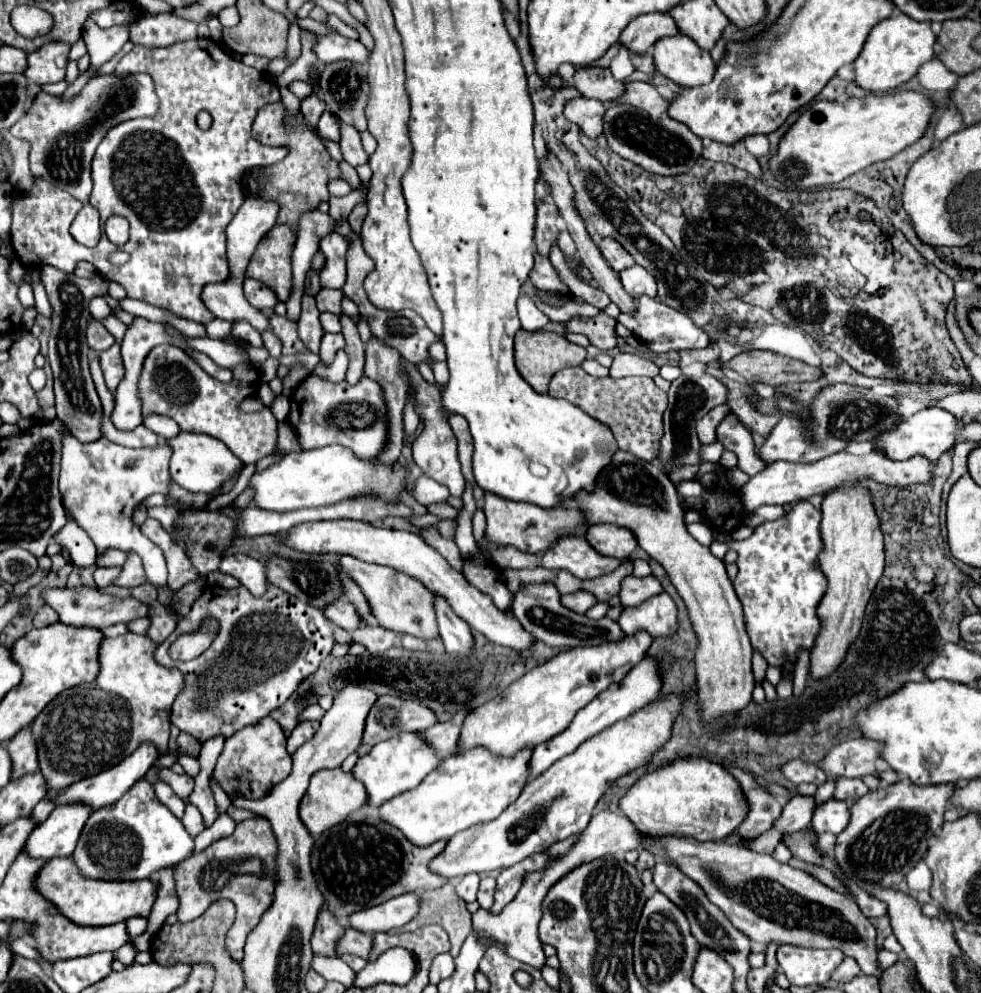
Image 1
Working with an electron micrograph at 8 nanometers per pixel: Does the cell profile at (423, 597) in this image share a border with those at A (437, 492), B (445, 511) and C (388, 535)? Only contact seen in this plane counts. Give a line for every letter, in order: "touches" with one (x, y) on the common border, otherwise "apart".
A: apart
B: apart
C: touches (389, 566)

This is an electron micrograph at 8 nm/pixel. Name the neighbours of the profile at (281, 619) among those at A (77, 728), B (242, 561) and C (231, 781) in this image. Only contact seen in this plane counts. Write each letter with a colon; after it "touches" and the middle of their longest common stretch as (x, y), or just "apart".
A: touches (170, 667)
B: touches (251, 594)
C: touches (247, 725)

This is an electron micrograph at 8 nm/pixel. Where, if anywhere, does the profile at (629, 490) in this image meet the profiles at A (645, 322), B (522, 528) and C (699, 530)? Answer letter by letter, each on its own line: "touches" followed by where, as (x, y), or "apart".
A: apart
B: touches (580, 510)
C: touches (693, 536)

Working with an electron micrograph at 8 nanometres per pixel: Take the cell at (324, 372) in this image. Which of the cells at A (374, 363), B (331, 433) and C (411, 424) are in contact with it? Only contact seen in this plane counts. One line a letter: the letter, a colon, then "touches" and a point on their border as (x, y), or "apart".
A: apart
B: touches (326, 379)
C: apart

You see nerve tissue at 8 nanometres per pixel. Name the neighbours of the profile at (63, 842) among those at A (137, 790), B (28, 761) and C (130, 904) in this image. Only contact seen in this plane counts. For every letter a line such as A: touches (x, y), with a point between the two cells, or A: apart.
A: touches (79, 833)
B: apart
C: touches (57, 858)

